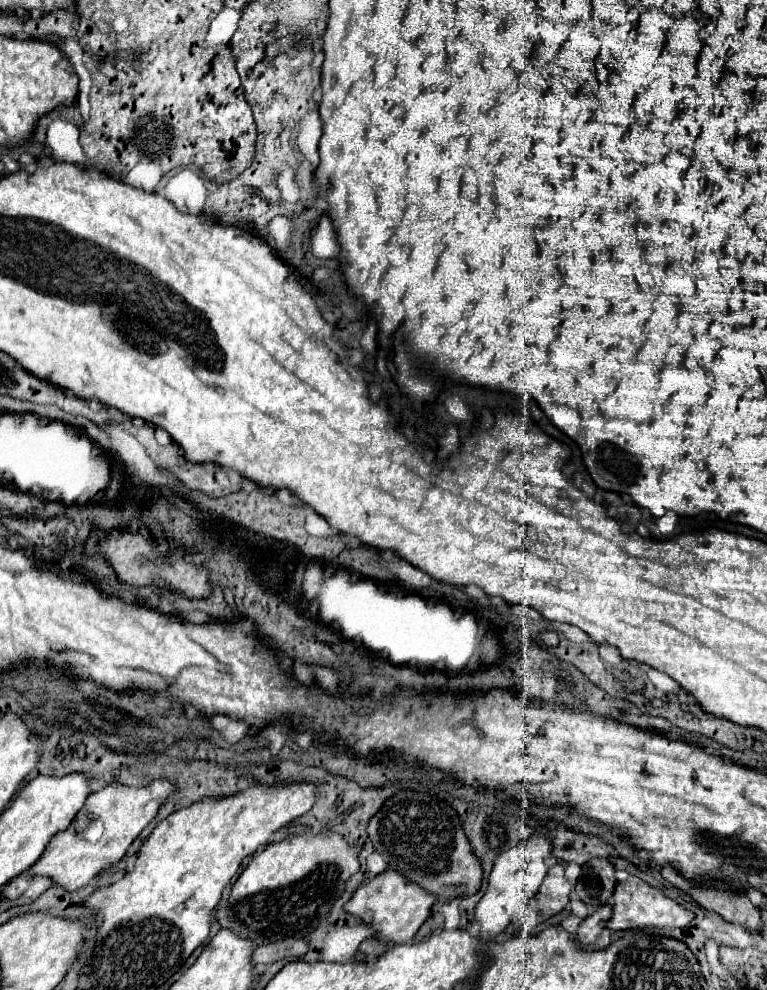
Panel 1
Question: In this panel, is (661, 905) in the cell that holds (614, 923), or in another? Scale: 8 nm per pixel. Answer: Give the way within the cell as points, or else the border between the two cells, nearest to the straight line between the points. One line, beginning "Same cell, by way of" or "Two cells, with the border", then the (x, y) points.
Same cell, by way of (643, 919), (651, 909)

